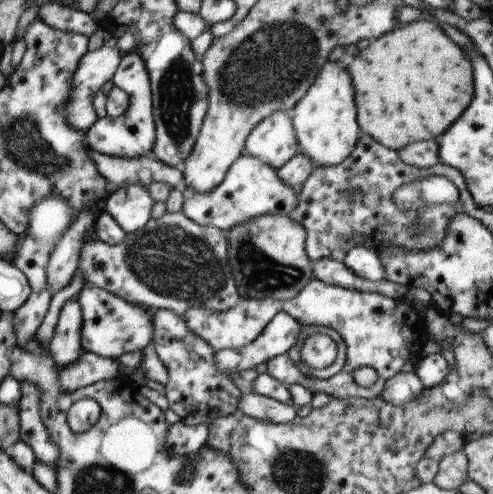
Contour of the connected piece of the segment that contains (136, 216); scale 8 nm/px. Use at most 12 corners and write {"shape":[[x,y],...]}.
{"shape":[[141,184],[107,194],[101,208],[125,234],[147,226],[155,200]]}

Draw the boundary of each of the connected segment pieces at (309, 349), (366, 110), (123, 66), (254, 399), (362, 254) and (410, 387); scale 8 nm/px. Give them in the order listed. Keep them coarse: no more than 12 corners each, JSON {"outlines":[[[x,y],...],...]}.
{"outlines":[[[311,334],[301,346],[301,362],[323,370],[337,358],[327,334]],[[421,18],[343,66],[361,136],[439,140],[473,68]],[[137,52],[111,78],[129,94],[119,118],[85,132],[87,150],[117,158],[151,156],[153,94]],[[241,394],[237,410],[249,418],[287,424],[297,408],[261,394]],[[351,248],[343,264],[365,280],[385,278],[375,248]],[[415,372],[391,376],[381,400],[403,406],[423,392]]]}

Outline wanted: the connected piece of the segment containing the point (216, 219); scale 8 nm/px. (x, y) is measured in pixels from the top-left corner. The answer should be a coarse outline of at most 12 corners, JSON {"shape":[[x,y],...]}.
{"shape":[[241,154],[207,194],[183,192],[183,214],[231,232],[289,214],[297,190]]}

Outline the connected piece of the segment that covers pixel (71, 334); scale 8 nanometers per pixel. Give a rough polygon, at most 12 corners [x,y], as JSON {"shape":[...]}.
{"shape":[[67,300],[49,342],[55,364],[83,354],[81,306]]}

